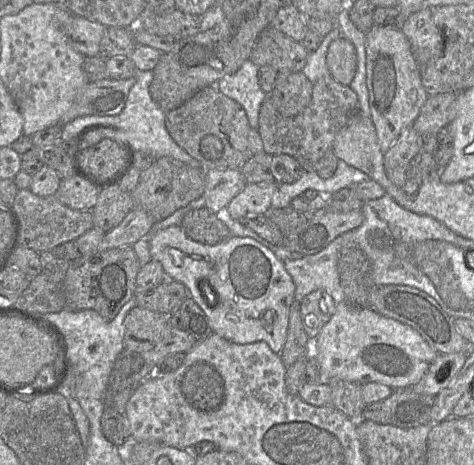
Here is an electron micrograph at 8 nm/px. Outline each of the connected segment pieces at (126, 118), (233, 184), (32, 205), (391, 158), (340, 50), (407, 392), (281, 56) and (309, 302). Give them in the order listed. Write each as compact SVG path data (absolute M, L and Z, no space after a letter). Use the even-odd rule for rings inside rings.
M137 71L135 74L136 82L131 87L124 109L114 116L79 116L62 126L62 140L66 142L75 134L86 128L107 127L115 130L122 141L130 148L132 154L135 152L146 152L153 155L156 159L161 157L172 157L182 161L192 167L200 167L197 160L191 157L181 148L171 137L165 126L165 112L156 104L150 94L150 84L153 80L153 71Z
M240 169L206 170L204 207L216 214L224 214L230 201L246 184Z
M30 189L18 190L13 209L20 225L18 247L29 248L39 253L75 241L94 227L91 211L71 209L62 204L55 195L40 197Z
M413 126L402 132L397 141L384 153L384 168L387 177L399 188L407 180L407 167L419 153L421 135Z
M344 37L333 40L328 48L327 65L336 81L349 86L357 71L357 51L353 43Z
M411 387L396 389L388 398L367 405L363 411L363 420L400 428L432 425L434 398L416 393Z
M269 25L257 38L249 59L258 67L271 66L278 73L303 72L309 52L297 42Z
M317 289L306 295L300 303L304 330L315 339L321 328L330 320L336 309L334 298L325 290Z

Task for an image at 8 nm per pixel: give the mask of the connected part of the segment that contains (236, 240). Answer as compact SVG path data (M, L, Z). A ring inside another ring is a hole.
M173 225L165 229L159 230L150 238L149 250L151 259L161 263L166 275L166 279L174 279L180 281L188 288L190 292L190 297L196 302L196 304L202 309L202 311L207 316L213 333L236 344L249 344L263 341L269 345L273 352L280 355L280 352L282 351L287 339L290 306L295 300L296 286L292 277L285 269L283 261L280 260L268 247L262 245L261 243L252 238L239 236L231 236L227 241L217 245L204 245L190 239L186 235L181 225ZM211 292L214 293L214 298L212 299L212 301L215 302L215 305L210 306L215 307L209 307L209 304L205 298L205 296L207 296L207 298L209 299L209 293Z

